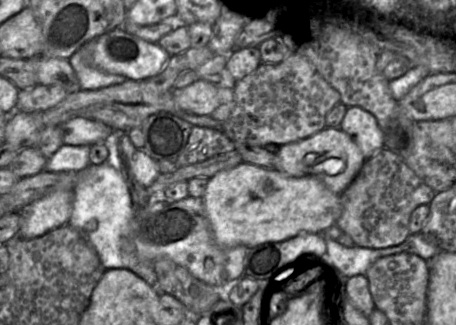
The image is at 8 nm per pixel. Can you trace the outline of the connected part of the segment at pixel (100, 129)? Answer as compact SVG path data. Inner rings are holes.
M74 116L60 124L63 132L63 142L67 145L95 145L103 142L113 131L113 129L105 123Z

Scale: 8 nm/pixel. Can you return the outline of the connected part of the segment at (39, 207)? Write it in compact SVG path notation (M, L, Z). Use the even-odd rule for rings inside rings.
M57 190L35 200L20 212L13 212L21 214L21 225L18 235L23 239L30 240L40 237L53 229L66 225L72 213L73 199L73 190Z

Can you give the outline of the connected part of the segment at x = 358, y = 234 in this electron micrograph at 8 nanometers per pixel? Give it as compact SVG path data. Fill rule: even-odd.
M383 147L366 159L357 177L340 195L343 212L336 225L349 234L357 246L374 249L397 246L411 234L409 225L413 211L420 205L430 204L436 193L406 164L401 156Z

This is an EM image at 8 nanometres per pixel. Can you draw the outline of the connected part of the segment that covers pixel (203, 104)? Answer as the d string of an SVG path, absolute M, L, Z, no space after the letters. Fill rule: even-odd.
M206 80L173 89L173 95L181 109L195 115L210 115L219 105L218 86Z

